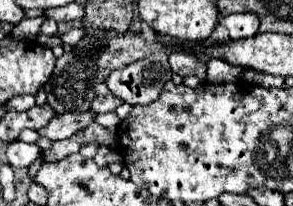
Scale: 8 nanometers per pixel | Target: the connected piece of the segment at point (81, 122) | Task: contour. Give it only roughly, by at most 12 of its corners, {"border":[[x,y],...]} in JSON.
{"border":[[65,112],[39,130],[65,140],[95,122],[95,112]]}

